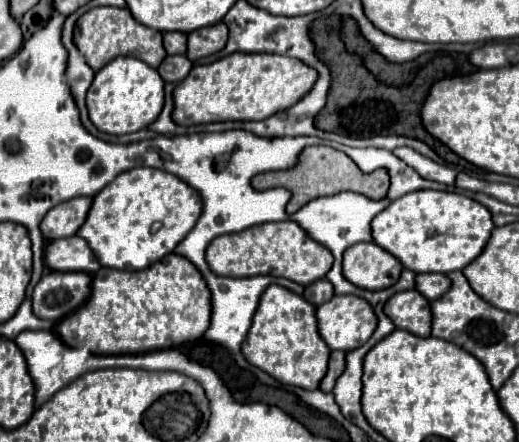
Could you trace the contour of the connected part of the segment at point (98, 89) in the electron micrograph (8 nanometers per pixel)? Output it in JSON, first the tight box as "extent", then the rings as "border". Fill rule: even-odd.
{"extent":[87,57,165,135],"border":[[[117,57],[97,71],[93,85],[87,93],[89,117],[95,127],[103,133],[125,135],[145,129],[157,119],[161,107],[165,105],[165,81],[157,75],[157,69],[141,63],[133,57]]]}

